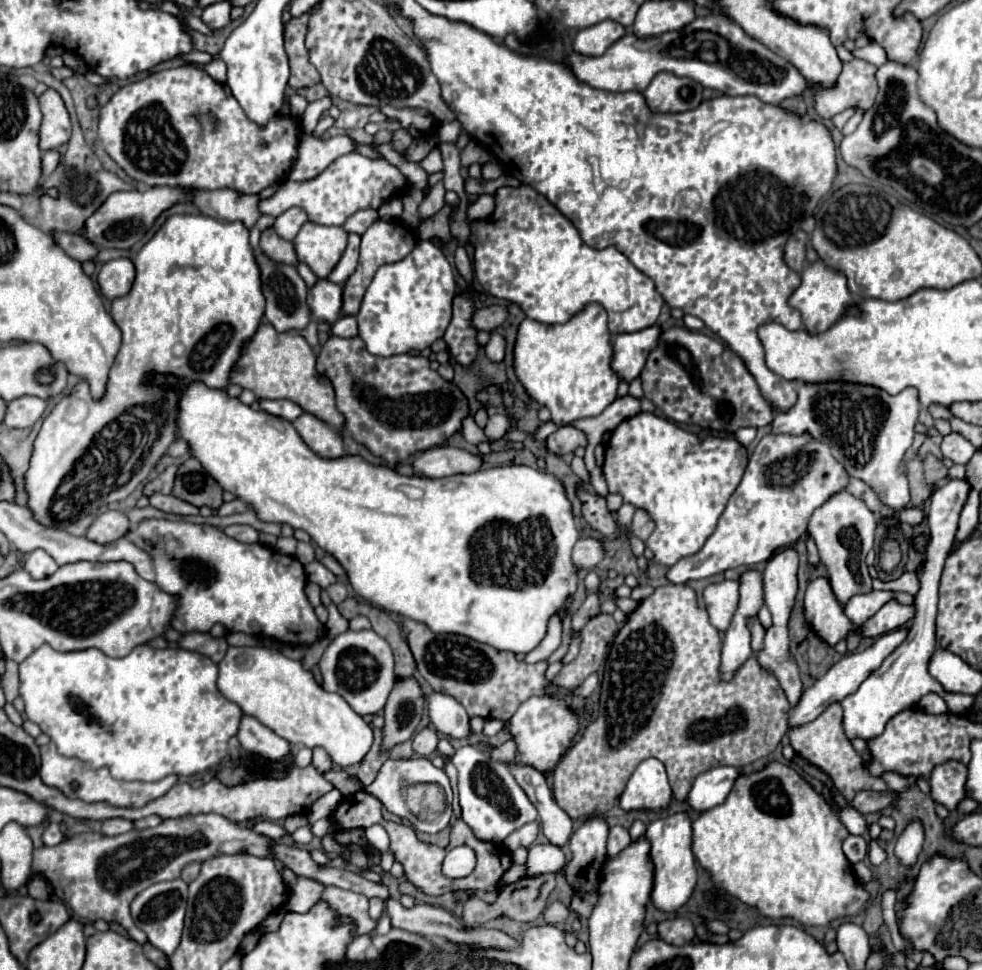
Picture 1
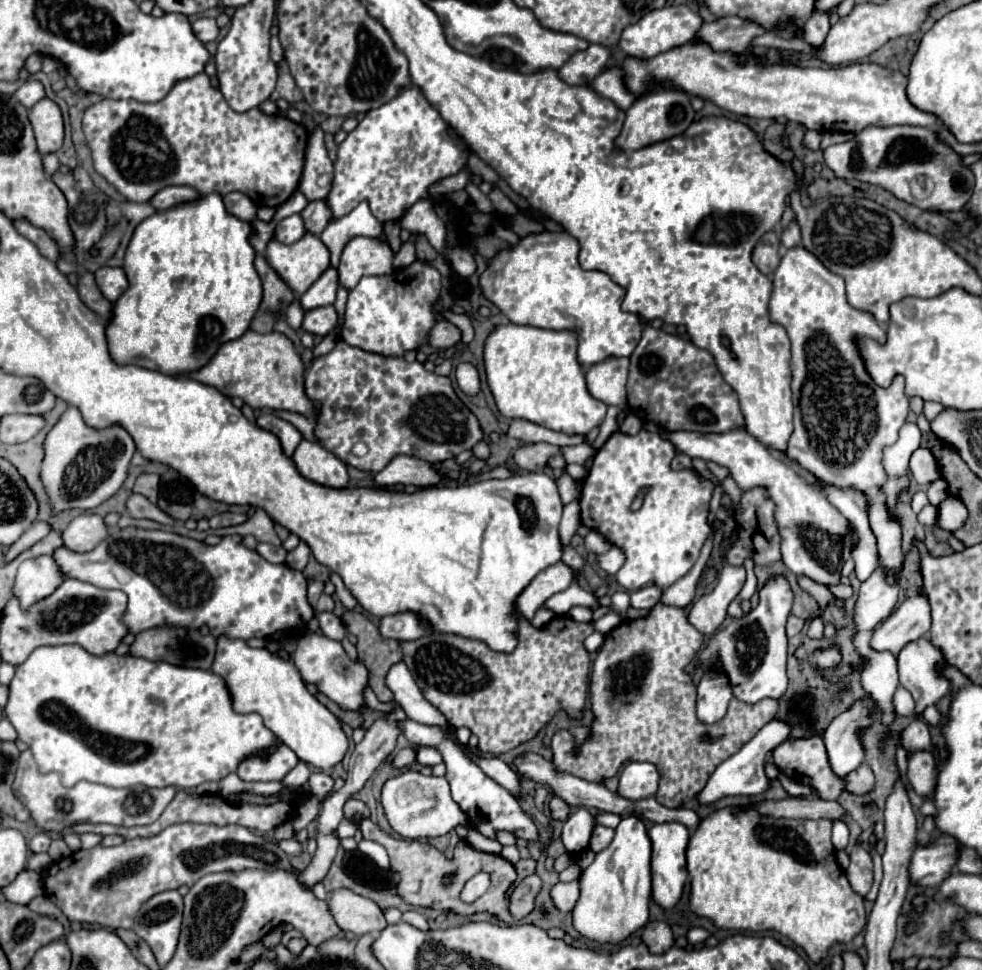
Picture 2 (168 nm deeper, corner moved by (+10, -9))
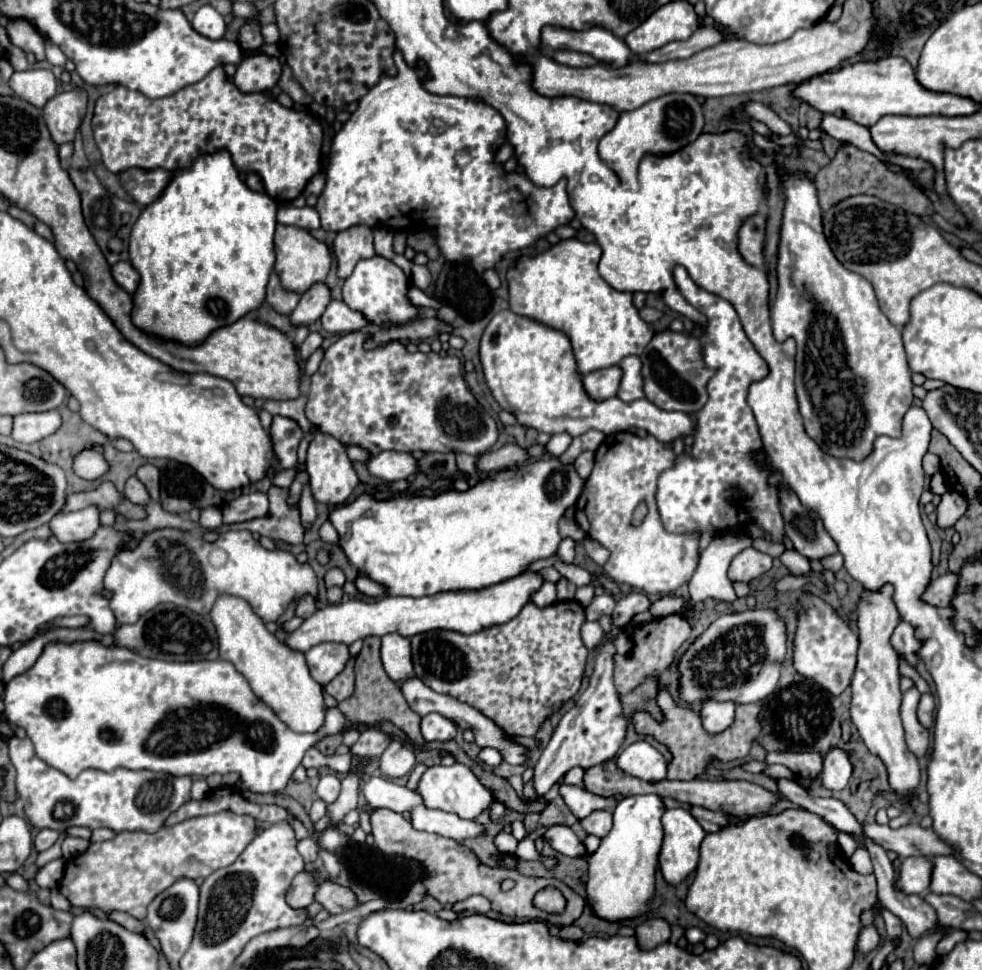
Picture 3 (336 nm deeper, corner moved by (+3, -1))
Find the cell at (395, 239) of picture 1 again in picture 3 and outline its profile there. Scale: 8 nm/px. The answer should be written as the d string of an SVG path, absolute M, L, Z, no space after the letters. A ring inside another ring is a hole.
M350 227L348 231L340 231L334 239L334 255L338 259L338 275L346 279L360 259L376 255L372 227Z

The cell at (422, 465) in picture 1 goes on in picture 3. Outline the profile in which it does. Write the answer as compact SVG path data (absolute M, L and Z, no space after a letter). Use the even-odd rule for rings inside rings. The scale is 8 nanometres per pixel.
M382 451L380 455L368 461L368 471L384 481L400 481L400 479L408 479L410 475L416 475L418 467L412 453Z

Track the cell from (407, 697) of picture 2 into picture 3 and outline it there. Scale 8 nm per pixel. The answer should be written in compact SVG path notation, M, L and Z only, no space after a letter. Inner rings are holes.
M398 633L384 635L382 637L382 663L388 677L394 683L400 683L400 679L408 679L408 675L414 675L412 659L410 659L410 641Z

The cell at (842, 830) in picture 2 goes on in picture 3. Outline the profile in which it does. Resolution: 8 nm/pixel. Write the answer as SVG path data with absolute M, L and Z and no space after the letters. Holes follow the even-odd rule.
M840 833L840 835L838 835L838 845L840 845L840 849L844 851L846 857L850 857L850 855L854 853L854 849L856 849L856 841L854 841L854 837L848 835L848 833Z

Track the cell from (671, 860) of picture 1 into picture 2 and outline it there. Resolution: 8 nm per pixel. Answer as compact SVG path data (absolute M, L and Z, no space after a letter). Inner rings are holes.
M657 823L649 829L649 837L653 843L653 859L651 859L651 877L653 877L653 899L661 907L673 907L687 882L687 863L685 849L689 843L689 829L683 823Z

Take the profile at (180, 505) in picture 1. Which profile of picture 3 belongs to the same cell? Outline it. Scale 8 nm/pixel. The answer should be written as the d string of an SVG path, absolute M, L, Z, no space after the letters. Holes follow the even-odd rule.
M130 477L126 481L126 487L124 487L124 495L130 503L134 505L148 505L150 503L150 495L148 495L148 489L144 487L144 483L140 483L136 477Z

